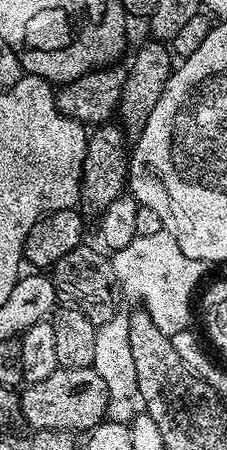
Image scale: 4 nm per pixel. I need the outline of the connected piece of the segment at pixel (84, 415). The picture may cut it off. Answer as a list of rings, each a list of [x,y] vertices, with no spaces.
[[[58,367],[57,371],[51,374],[51,378],[43,378],[43,382],[25,384],[20,389],[19,399],[20,419],[26,420],[31,426],[30,429],[64,428],[77,434],[96,428],[102,420],[106,419],[108,412],[105,411],[111,404],[108,388],[93,367]]]

